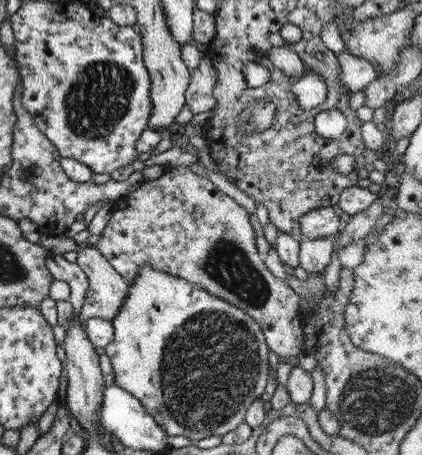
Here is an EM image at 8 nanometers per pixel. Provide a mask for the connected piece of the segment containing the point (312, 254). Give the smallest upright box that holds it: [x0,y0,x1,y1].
[298,237,333,277]

